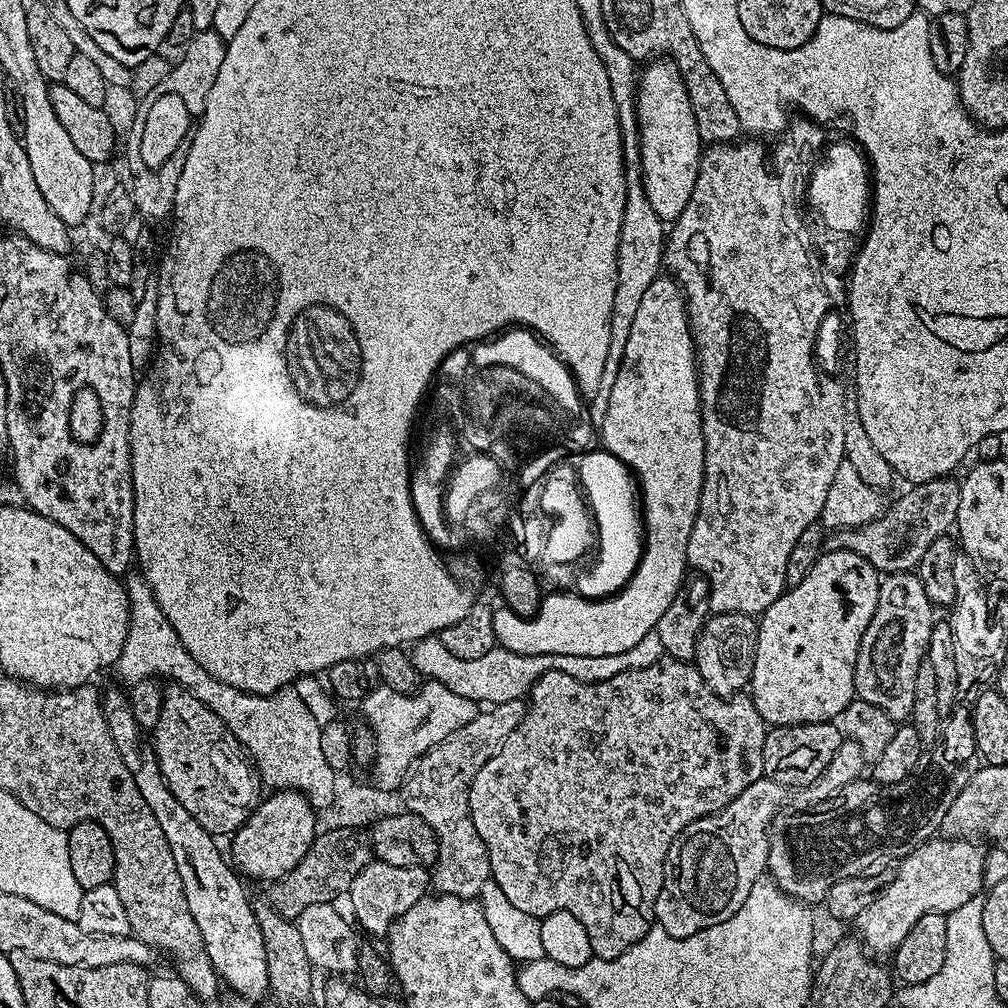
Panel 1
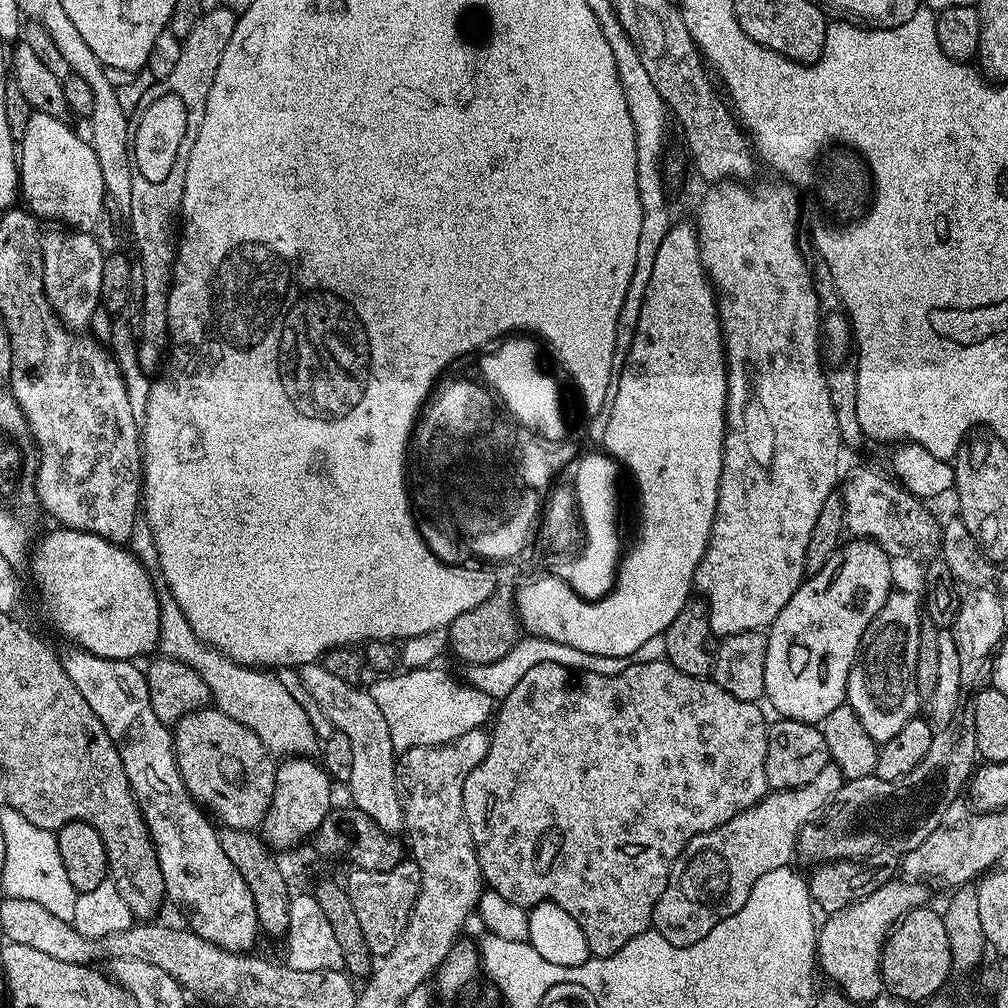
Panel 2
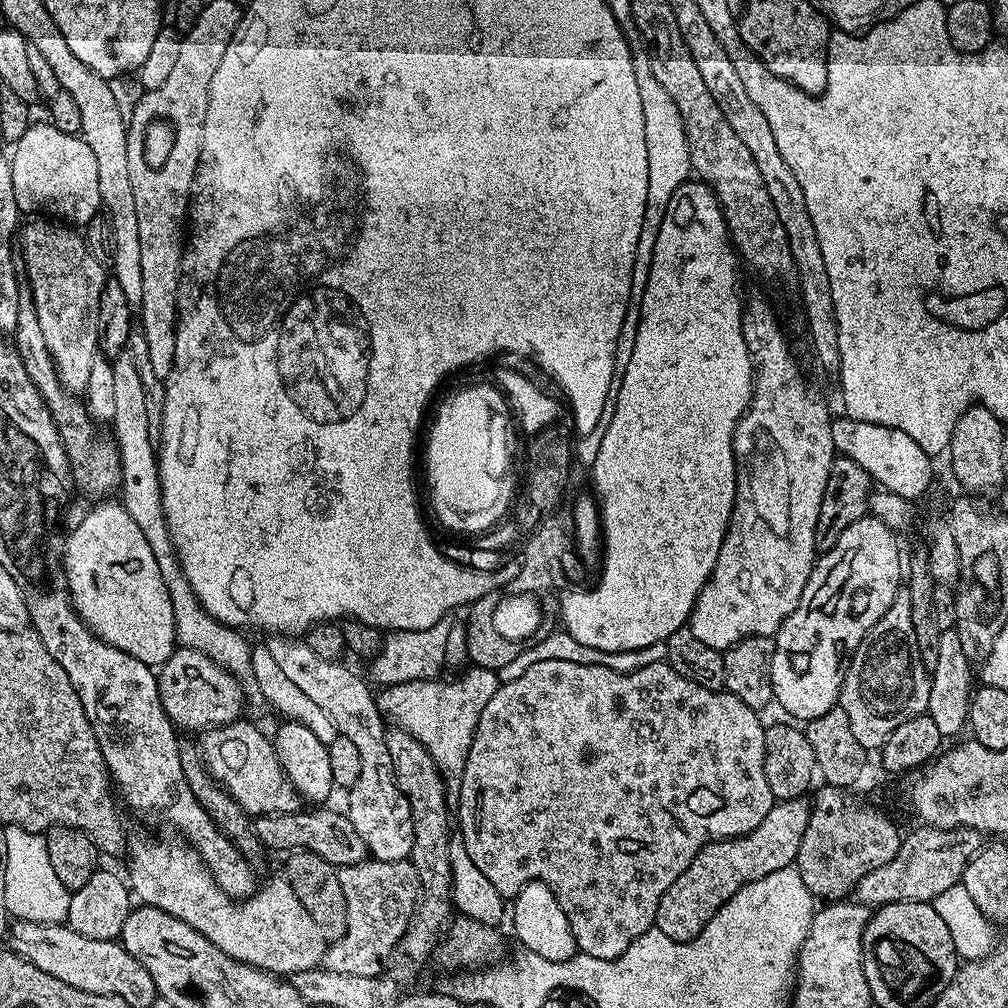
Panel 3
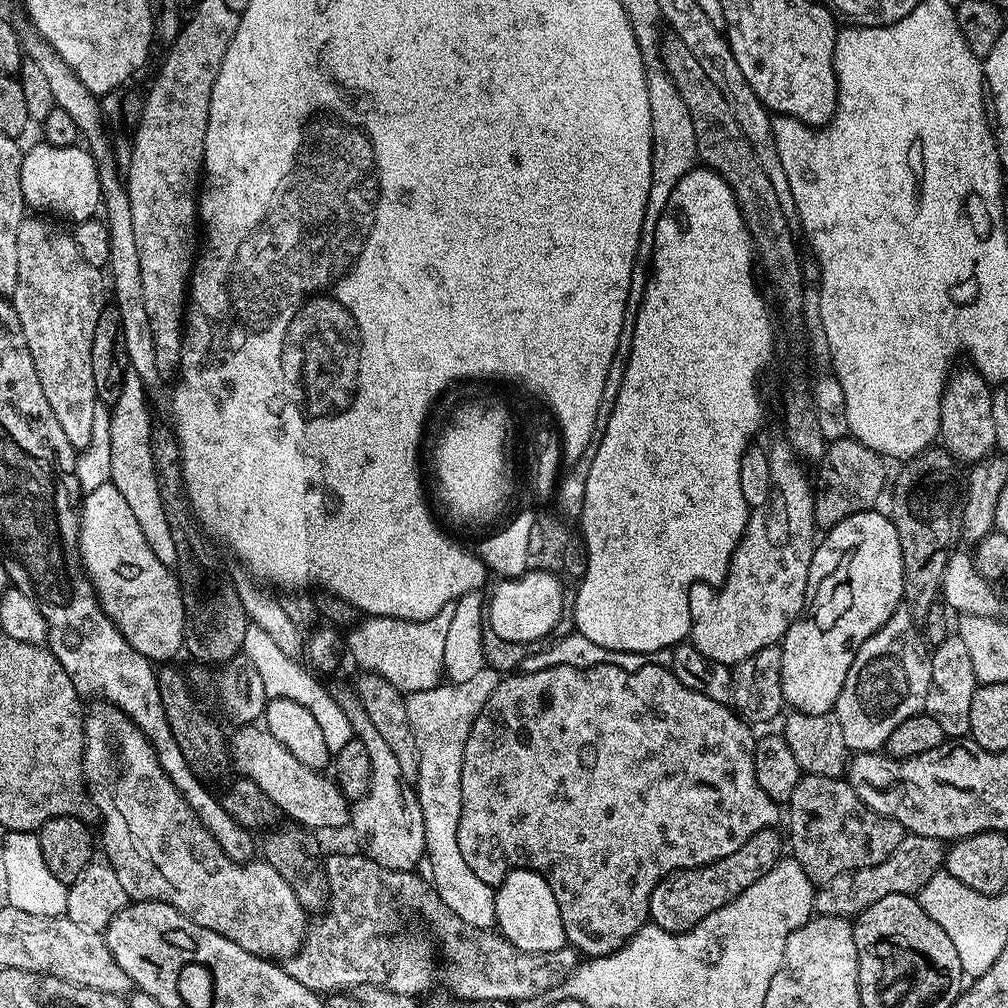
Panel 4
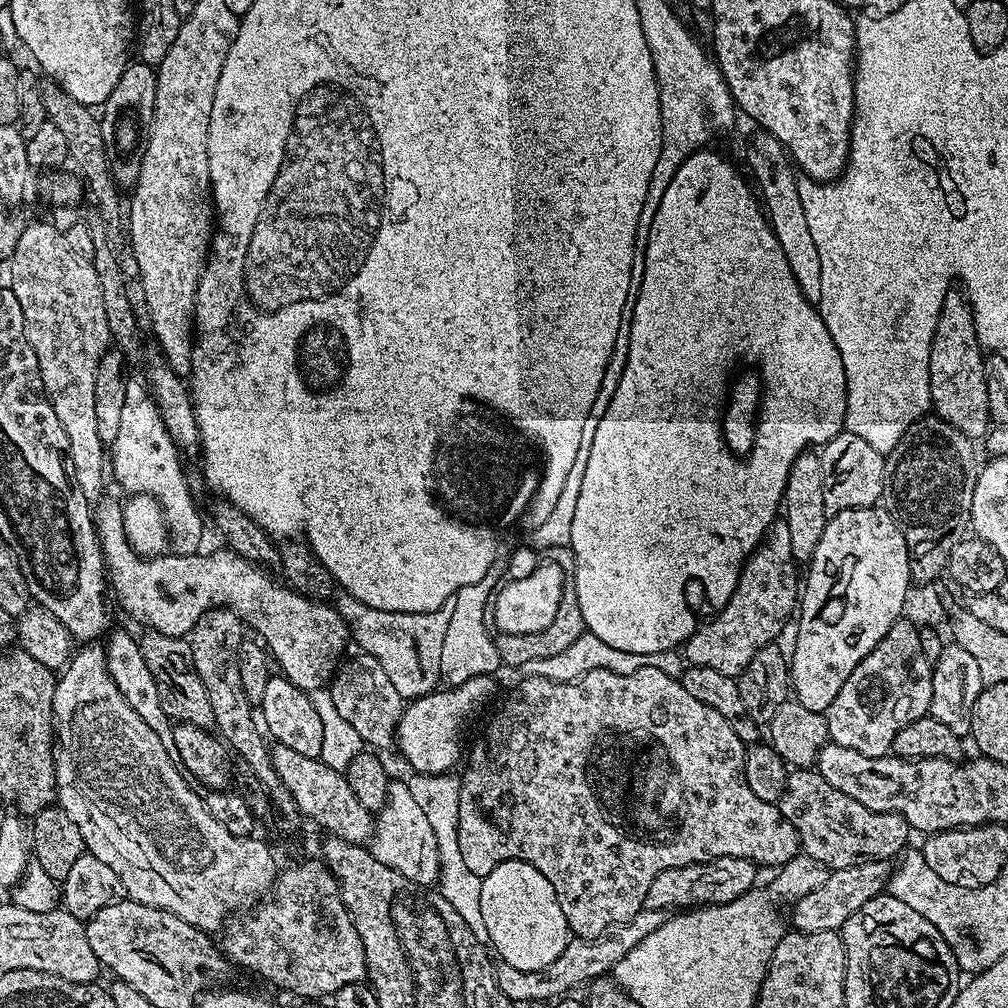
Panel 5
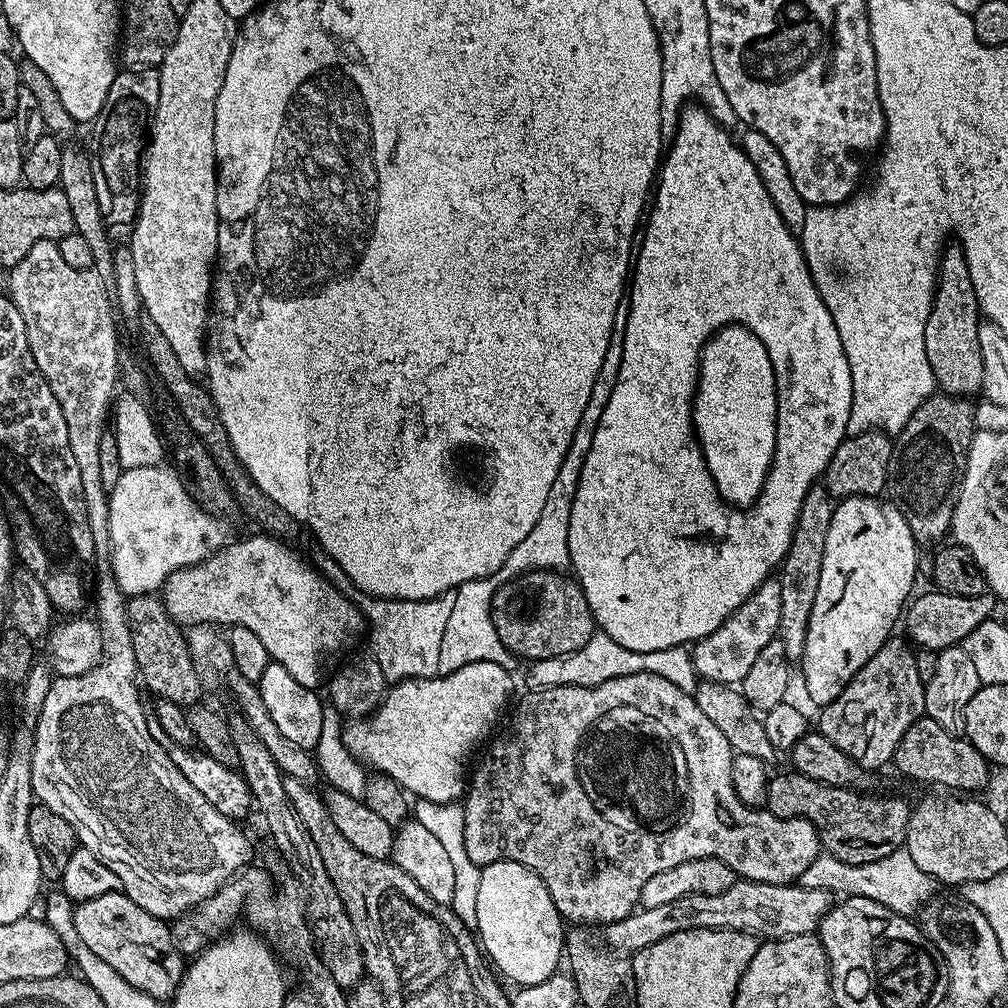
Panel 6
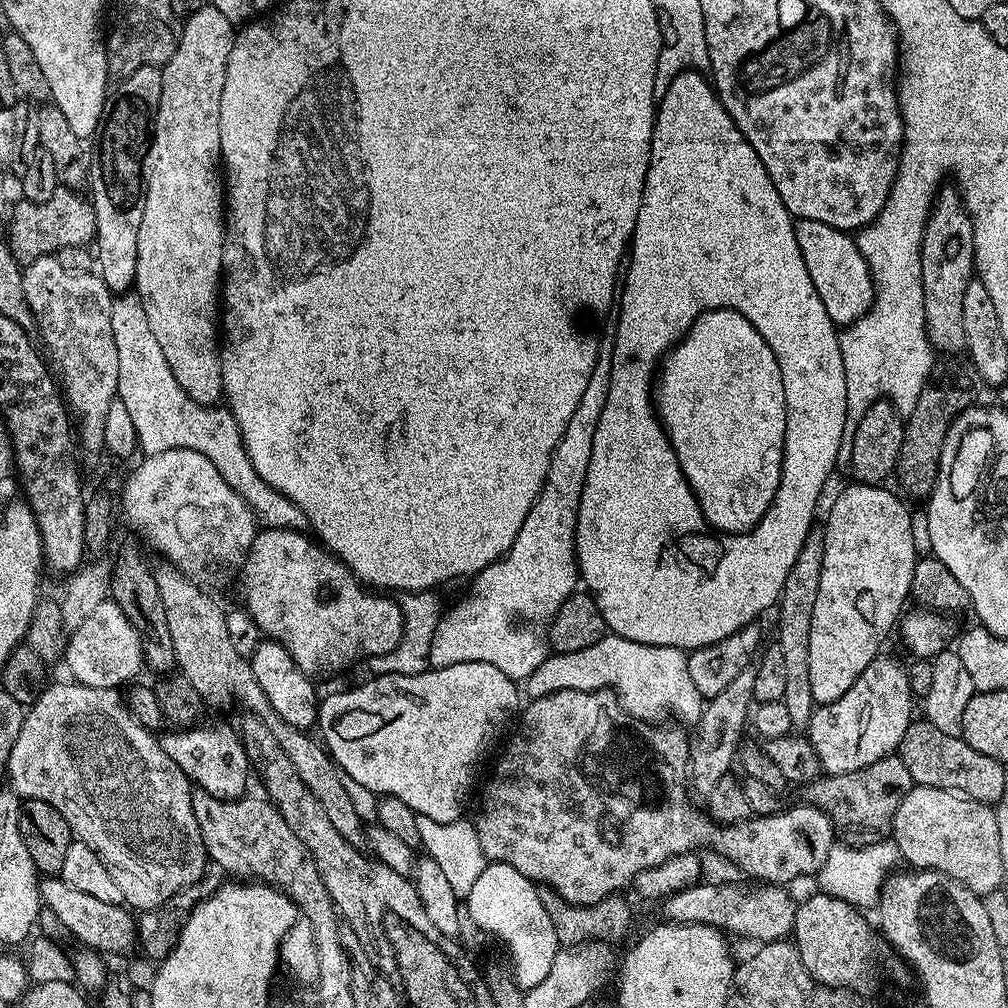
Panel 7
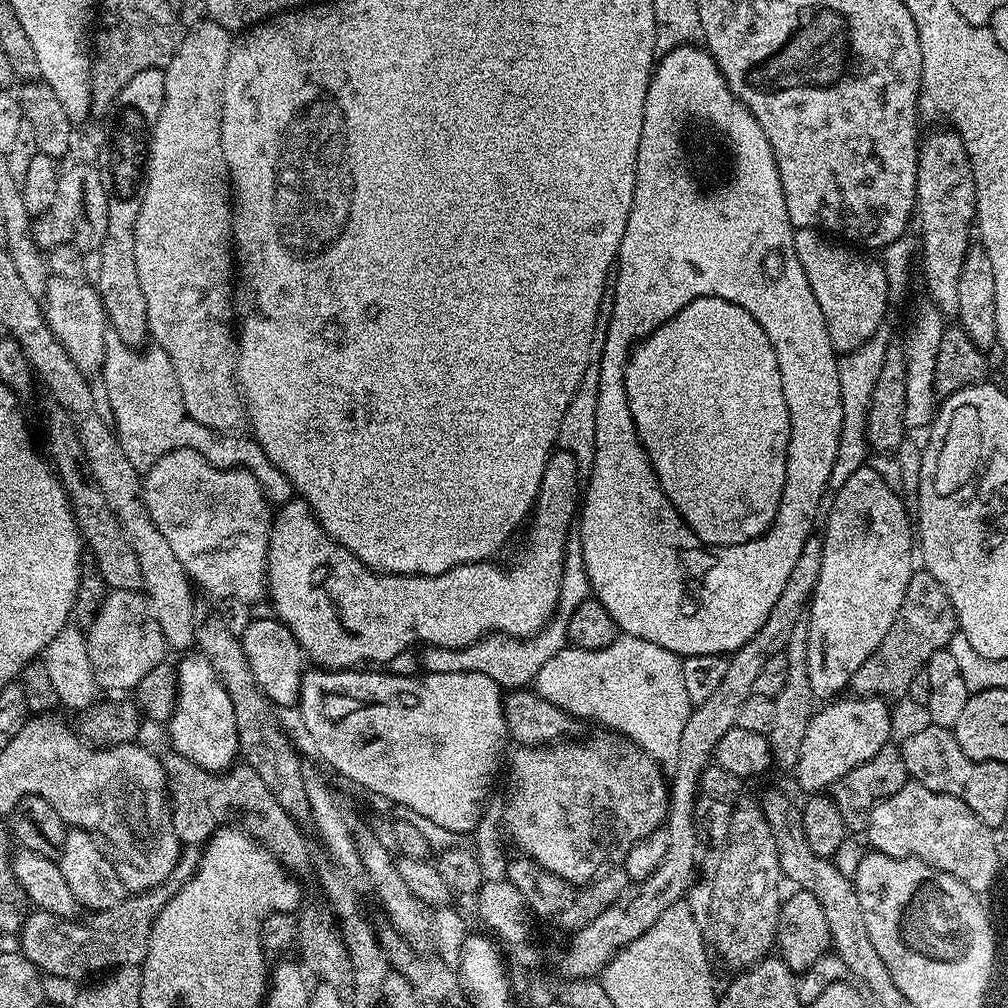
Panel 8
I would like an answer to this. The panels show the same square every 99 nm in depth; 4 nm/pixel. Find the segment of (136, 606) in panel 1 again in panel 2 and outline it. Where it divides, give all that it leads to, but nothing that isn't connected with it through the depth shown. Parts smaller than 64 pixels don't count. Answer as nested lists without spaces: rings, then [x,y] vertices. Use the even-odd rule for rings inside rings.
[[[137,522],[127,547],[135,552],[138,562],[142,562],[144,569],[152,575],[152,585],[160,607],[159,651],[165,657],[192,667],[209,687],[211,703],[219,712],[234,718],[234,722],[242,722],[246,730],[258,734],[262,746],[266,746],[273,757],[315,757],[318,752],[318,739],[314,728],[306,716],[306,711],[294,700],[278,676],[268,670],[247,668],[244,664],[234,662],[229,656],[198,638],[198,634],[194,634],[190,622],[186,622],[186,614],[182,614],[182,606],[178,606],[166,578],[162,575],[162,562],[158,562],[158,548],[154,546],[154,534],[150,534],[150,526]]]

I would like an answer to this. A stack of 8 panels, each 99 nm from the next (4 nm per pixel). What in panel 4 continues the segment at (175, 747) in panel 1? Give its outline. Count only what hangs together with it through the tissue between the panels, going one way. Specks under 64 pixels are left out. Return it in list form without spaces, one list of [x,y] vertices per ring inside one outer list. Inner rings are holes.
[[[240,726],[235,730],[237,732],[230,736],[230,760],[235,771],[237,768],[243,779],[254,782],[283,815],[285,812],[292,819],[289,821],[309,830],[340,828],[349,823],[350,802],[331,775],[302,766],[302,762],[263,726]]]

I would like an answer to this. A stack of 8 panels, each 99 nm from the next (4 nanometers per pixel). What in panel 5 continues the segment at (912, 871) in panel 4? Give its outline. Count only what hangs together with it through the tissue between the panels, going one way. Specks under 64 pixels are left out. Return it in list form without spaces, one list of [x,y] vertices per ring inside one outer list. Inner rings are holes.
[[[885,861],[870,862],[862,866],[850,866],[829,871],[826,882],[822,886],[812,888],[792,905],[790,924],[795,931],[818,934],[819,932],[839,932],[844,927],[846,918],[855,914],[870,898],[881,895],[885,891],[890,875],[889,865]]]

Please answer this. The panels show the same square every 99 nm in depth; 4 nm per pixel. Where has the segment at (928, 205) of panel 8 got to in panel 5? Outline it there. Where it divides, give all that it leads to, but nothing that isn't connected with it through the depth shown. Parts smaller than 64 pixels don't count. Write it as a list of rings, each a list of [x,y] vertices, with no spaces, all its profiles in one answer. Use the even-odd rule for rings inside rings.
[[[950,290],[942,302],[940,321],[934,330],[932,349],[930,350],[930,398],[931,411],[942,417],[954,430],[973,438],[983,438],[990,431],[990,419],[987,410],[985,353],[982,351],[982,336],[976,333],[976,316],[968,305],[968,300],[957,290]]]

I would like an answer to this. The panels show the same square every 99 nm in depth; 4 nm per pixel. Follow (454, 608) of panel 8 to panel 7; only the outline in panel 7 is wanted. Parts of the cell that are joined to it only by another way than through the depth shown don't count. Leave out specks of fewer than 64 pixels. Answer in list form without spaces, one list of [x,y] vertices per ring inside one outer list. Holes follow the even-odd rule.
[[[266,528],[257,531],[254,542],[250,546],[247,556],[244,557],[243,564],[238,569],[238,577],[240,576],[240,596],[244,599],[242,608],[248,612],[250,618],[257,624],[261,633],[269,640],[277,640],[279,644],[284,646],[290,658],[294,658],[294,662],[300,667],[310,678],[316,676],[332,676],[335,672],[340,672],[343,668],[348,668],[351,664],[356,664],[371,656],[384,655],[397,646],[403,634],[403,616],[400,613],[400,605],[395,599],[388,597],[388,594],[373,594],[365,585],[357,580],[356,575],[342,563],[337,560],[327,548],[321,546],[311,535],[303,536],[303,531],[296,528]]]

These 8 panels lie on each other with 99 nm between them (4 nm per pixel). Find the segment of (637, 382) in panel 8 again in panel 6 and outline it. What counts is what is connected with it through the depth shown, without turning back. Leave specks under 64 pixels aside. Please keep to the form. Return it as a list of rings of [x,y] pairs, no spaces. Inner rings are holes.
[[[730,324],[704,343],[690,411],[692,431],[720,497],[741,510],[755,504],[776,449],[776,371],[753,332]]]

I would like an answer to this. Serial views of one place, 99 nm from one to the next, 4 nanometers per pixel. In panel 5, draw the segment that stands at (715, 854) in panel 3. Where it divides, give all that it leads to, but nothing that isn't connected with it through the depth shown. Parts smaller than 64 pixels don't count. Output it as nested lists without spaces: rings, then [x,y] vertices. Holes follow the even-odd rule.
[[[718,858],[705,864],[691,864],[685,868],[662,870],[654,882],[650,882],[650,890],[646,890],[646,908],[662,908],[665,910],[691,910],[709,904],[725,904],[734,902],[742,894],[746,894],[757,883],[757,865],[746,858]]]

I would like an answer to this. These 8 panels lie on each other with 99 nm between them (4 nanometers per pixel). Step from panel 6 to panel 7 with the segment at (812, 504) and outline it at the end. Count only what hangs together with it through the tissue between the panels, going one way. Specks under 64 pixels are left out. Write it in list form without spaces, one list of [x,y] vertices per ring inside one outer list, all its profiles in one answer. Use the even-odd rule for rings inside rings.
[[[814,526],[810,530],[806,542],[802,542],[802,550],[790,566],[790,574],[786,578],[786,586],[782,586],[782,594],[778,601],[776,616],[775,643],[782,650],[782,663],[786,665],[786,690],[782,703],[786,706],[789,725],[796,730],[807,729],[812,714],[817,707],[814,694],[810,690],[810,622],[814,622],[814,602],[818,602],[818,582],[822,582],[822,562],[824,561],[824,529]]]

